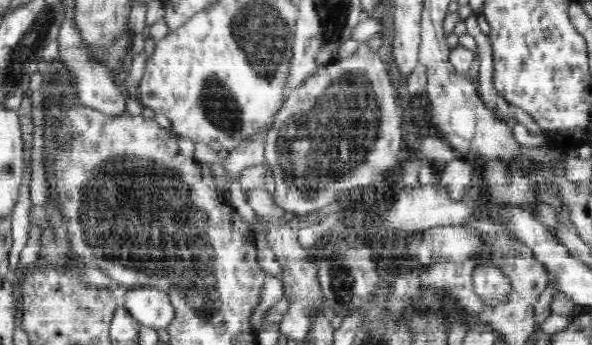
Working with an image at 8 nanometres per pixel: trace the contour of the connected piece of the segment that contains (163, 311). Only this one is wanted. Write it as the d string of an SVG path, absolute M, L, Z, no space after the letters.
M136 285L125 289L120 296L126 310L141 325L166 329L174 319L174 306L169 295L158 288Z

